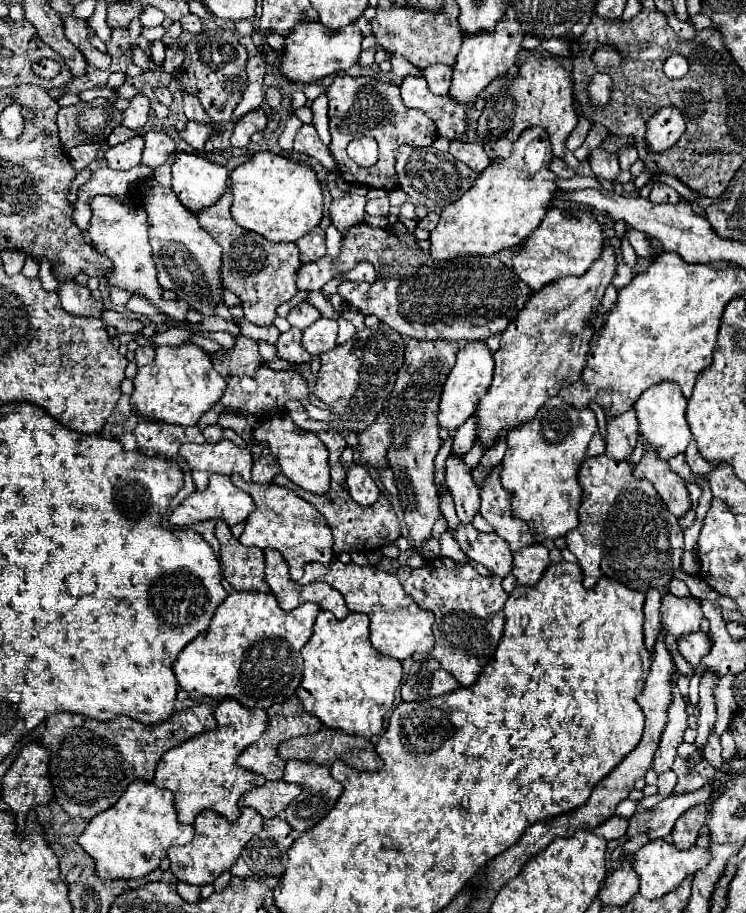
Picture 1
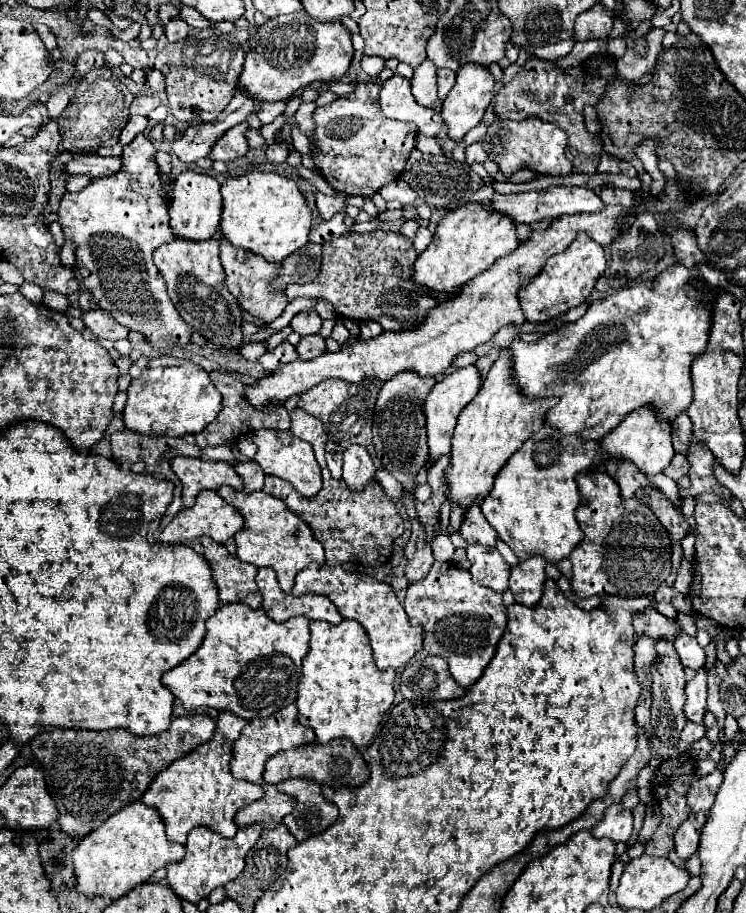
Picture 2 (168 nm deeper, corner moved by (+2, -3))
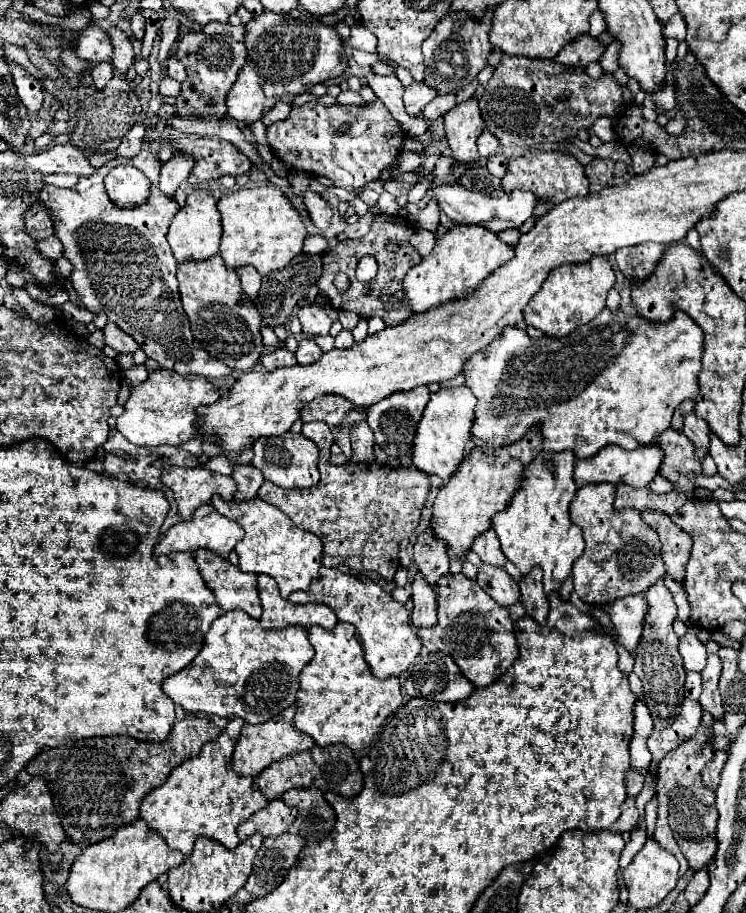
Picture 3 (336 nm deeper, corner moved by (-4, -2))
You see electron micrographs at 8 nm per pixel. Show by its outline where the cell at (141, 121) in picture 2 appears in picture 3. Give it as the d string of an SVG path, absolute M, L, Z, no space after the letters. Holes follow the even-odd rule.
M143 123L133 125L133 127L127 131L127 135L123 137L121 145L115 149L115 153L117 153L119 157L135 157L135 155L141 151L143 137L145 137L145 125L143 125Z

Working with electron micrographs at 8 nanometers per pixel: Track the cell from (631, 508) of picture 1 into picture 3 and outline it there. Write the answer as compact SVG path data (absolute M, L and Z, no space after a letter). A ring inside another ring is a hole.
M589 485L587 489L577 491L569 507L571 521L583 529L585 537L585 553L573 565L573 585L575 593L585 603L591 605L603 605L607 601L613 601L615 597L643 593L643 589L649 589L655 583L655 579L665 575L663 559L659 557L659 537L655 537L655 531L643 525L641 513L635 513L635 509L615 511L613 499L615 499L615 485Z

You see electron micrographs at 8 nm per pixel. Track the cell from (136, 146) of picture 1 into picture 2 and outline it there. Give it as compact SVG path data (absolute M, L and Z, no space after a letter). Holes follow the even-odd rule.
M85 156L79 160L71 160L65 164L65 170L69 174L87 174L91 178L103 178L103 176L113 176L123 168L123 158L121 156Z

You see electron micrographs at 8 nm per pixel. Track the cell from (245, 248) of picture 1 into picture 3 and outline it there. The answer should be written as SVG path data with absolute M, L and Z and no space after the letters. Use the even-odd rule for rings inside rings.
M247 267L247 269L241 269L239 271L239 279L241 279L241 285L243 285L243 291L255 299L257 293L259 293L259 285L261 285L261 277L255 273L255 269Z

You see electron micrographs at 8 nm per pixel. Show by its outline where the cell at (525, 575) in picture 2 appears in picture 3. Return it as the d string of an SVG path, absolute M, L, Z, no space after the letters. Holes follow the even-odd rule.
M533 569L529 575L525 575L519 583L521 587L521 603L525 605L525 613L535 619L539 625L547 623L547 613L549 613L549 599L543 591L543 571Z

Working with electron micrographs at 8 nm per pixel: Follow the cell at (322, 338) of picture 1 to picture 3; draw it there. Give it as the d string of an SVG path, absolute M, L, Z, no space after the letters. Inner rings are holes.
M301 339L299 341L299 349L295 351L295 357L297 357L299 365L311 365L321 355L323 355L323 351L313 343L313 339Z

